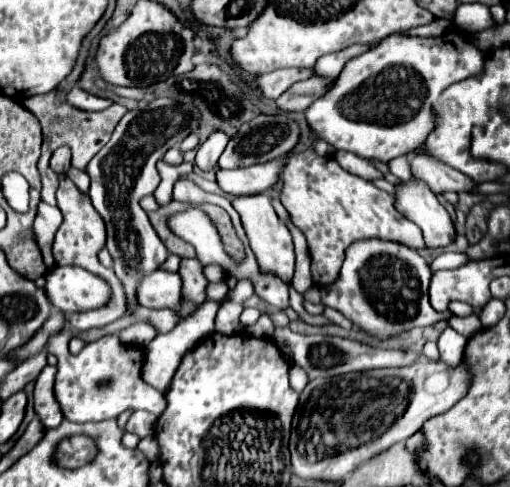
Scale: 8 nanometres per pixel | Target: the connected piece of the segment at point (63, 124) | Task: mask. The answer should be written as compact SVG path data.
M83 59L77 61L77 65L73 67L71 75L53 91L49 93L43 93L43 95L34 95L30 97L25 97L21 100L21 103L24 108L31 111L41 127L43 127L43 155L39 159L39 171L41 171L41 181L43 181L43 189L41 189L41 201L49 203L49 205L57 205L55 201L55 191L57 191L57 175L49 169L49 159L51 159L51 153L63 145L71 147L73 151L73 157L75 157L75 163L73 167L85 171L85 165L89 163L89 159L111 139L111 133L113 129L117 127L119 119L127 113L125 107L121 105L115 105L115 107L109 107L105 111L99 111L99 113L87 113L87 111L79 111L75 107L71 107L67 101L65 101L65 93L77 85L77 79L81 75L81 69L83 69Z

